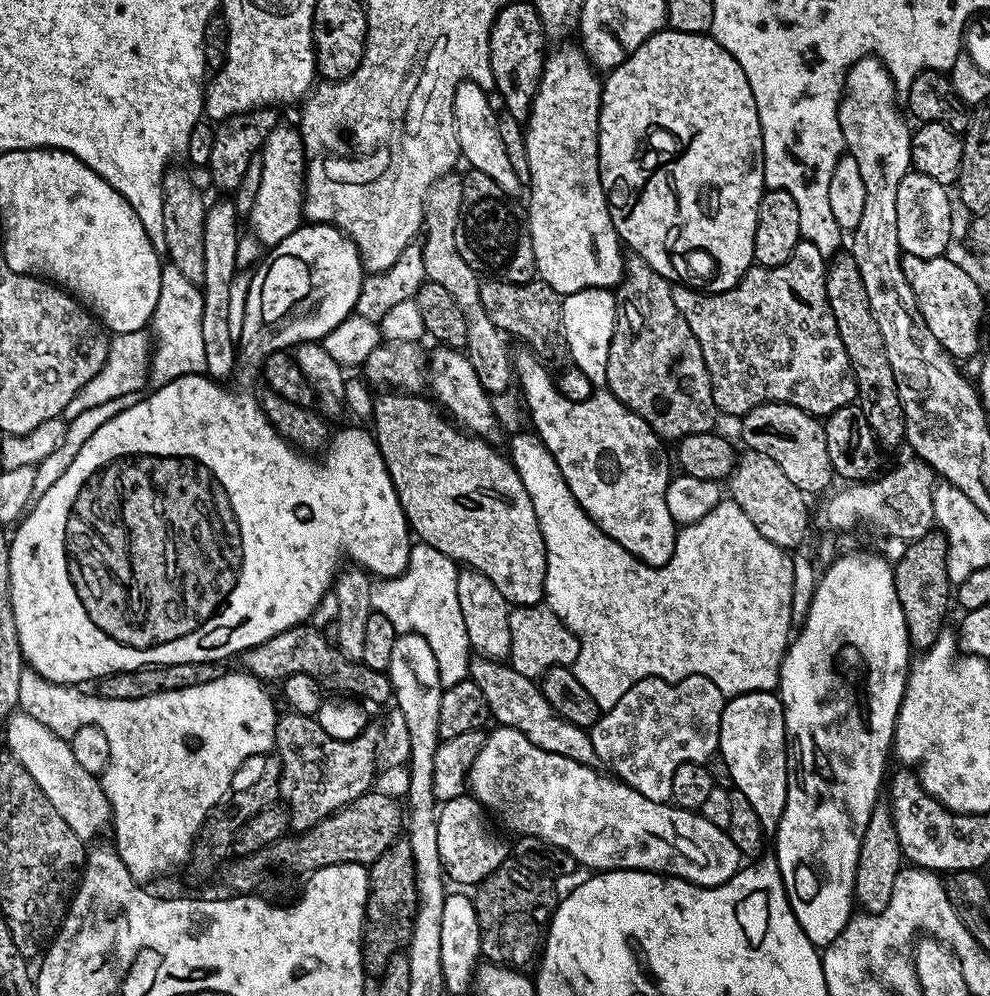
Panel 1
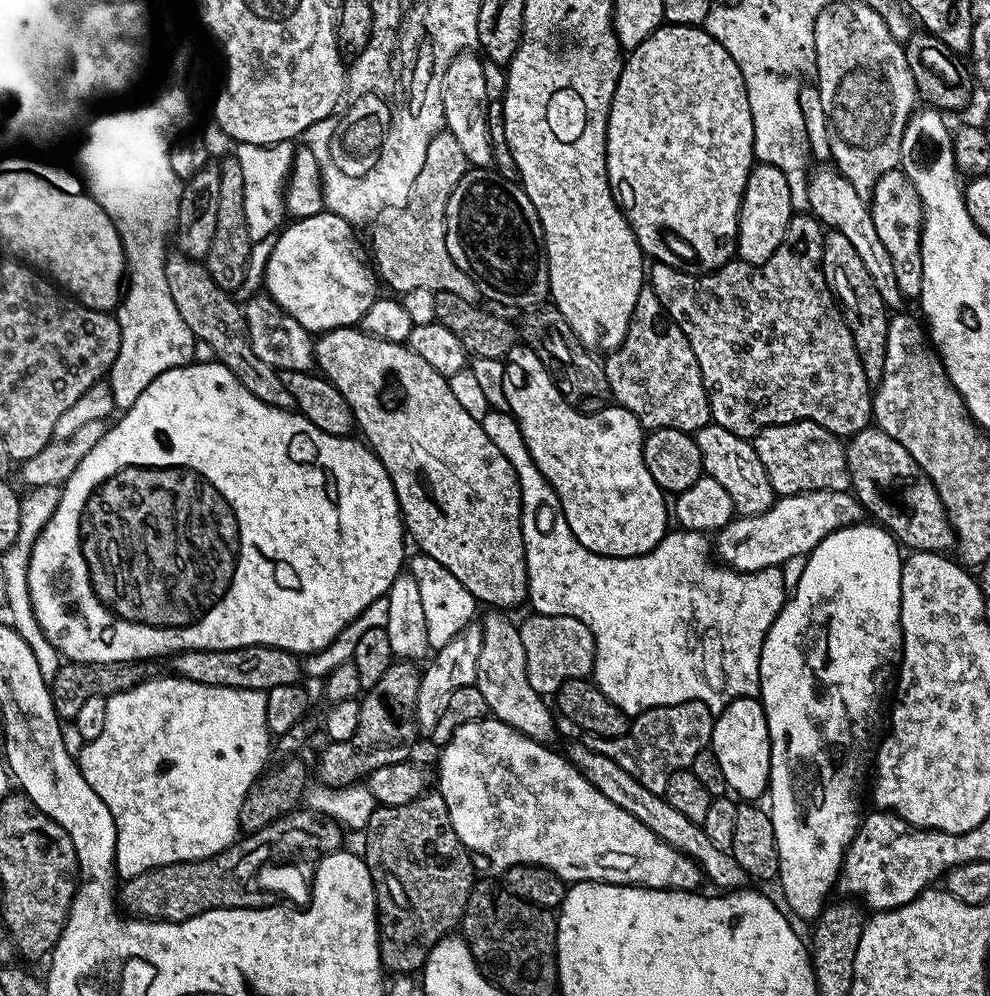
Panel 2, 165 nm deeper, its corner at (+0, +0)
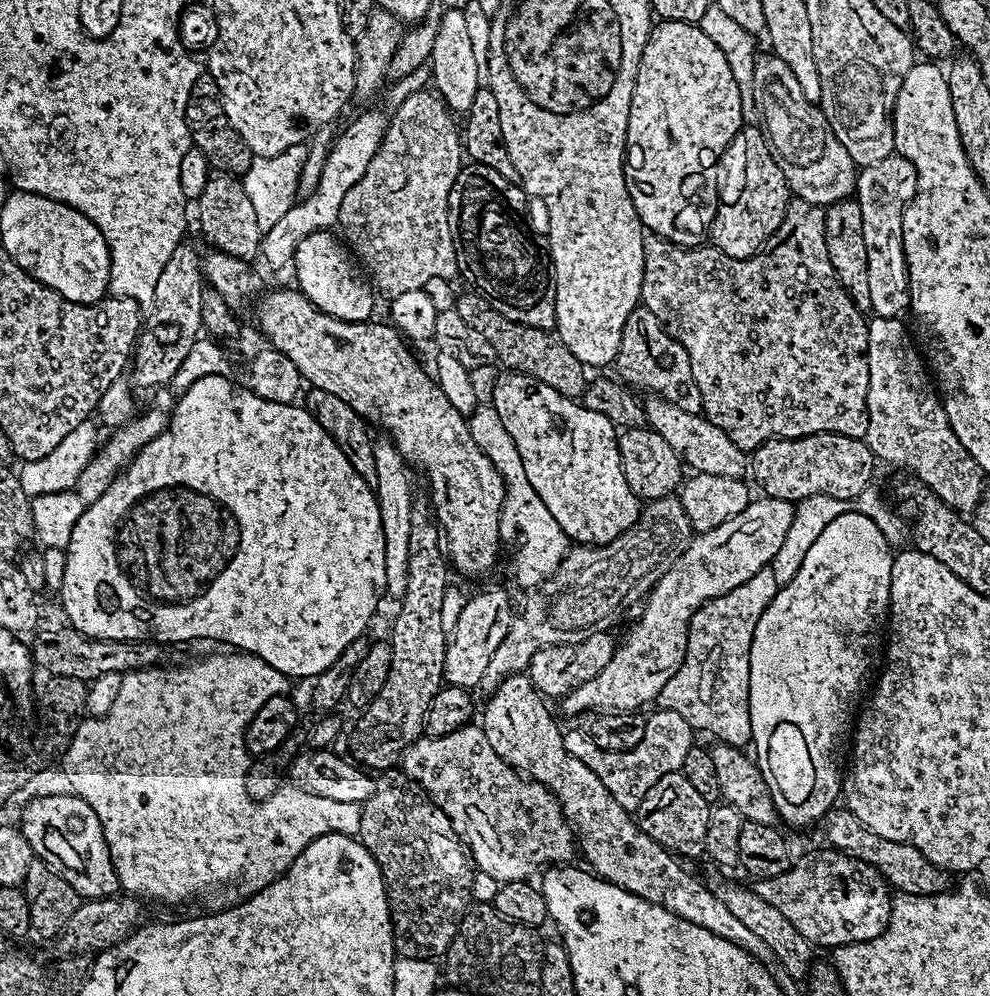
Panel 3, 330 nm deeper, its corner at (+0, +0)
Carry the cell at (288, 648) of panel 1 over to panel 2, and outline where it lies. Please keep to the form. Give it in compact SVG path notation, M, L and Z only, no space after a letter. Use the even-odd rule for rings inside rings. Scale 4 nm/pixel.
M255 644L230 650L190 650L171 657L171 671L190 682L202 682L206 686L226 686L238 690L258 690L268 693L274 686L290 686L302 680L302 660L297 653L274 646Z

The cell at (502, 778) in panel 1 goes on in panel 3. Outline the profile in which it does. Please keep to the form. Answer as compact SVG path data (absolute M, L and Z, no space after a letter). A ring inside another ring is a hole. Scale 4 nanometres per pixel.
M480 726L460 728L457 732L451 732L445 736L433 736L431 738L421 738L417 740L416 743L408 747L407 752L405 752L402 757L402 772L403 775L409 776L411 780L418 781L425 792L428 793L428 797L443 810L446 814L446 818L450 818L450 822L454 826L457 836L459 836L461 841L466 845L475 867L481 872L490 874L490 878L501 882L505 880L528 880L529 877L531 877L531 872L534 871L535 868L541 867L540 869L543 869L545 866L564 866L571 861L568 859L570 859L575 852L577 855L577 837L574 835L572 825L568 823L563 810L560 808L560 803L556 799L555 793L547 788L546 785L536 783L533 779L525 778L520 772L516 771L511 765L500 758L498 754L491 749L490 743L486 740L486 734Z

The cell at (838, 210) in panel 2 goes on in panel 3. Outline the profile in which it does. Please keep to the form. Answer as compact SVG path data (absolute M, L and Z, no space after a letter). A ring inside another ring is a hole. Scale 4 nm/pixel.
M774 54L767 55L757 55L752 93L762 120L764 116L762 128L786 178L789 193L795 199L821 206L849 199L856 190L858 166L846 154L846 146L834 138L834 130L830 130L819 104L812 104L806 98L790 66Z

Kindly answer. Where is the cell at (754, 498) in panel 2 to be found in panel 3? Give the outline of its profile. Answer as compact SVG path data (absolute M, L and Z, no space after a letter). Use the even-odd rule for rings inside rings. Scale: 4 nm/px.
M649 395L647 399L643 401L647 427L662 434L662 438L670 442L670 447L679 454L681 461L693 473L718 474L722 478L734 478L735 480L749 475L749 453L734 442L730 442L728 435L718 430L714 422L710 422L700 412L678 410L678 406L674 406L668 400L661 400L658 396Z

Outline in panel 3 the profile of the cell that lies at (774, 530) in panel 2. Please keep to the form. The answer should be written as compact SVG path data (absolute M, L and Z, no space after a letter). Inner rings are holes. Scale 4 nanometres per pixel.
M771 498L753 499L730 522L714 526L714 530L693 535L688 549L666 568L660 579L651 585L648 601L640 621L628 632L628 637L602 666L602 670L590 682L563 697L564 712L579 717L585 712L635 712L643 704L659 701L662 686L674 678L686 658L688 627L692 616L703 604L718 598L754 578L758 570L769 567L782 550L782 542L794 515L790 500Z

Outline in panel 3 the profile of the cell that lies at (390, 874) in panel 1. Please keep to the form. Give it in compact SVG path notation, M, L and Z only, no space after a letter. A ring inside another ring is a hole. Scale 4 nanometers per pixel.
M380 774L375 777L376 792L364 801L358 839L376 860L388 891L388 913L392 915L392 944L397 957L439 961L447 953L460 929L460 919L473 903L474 861L457 836L450 818L446 818L421 784L403 774Z

